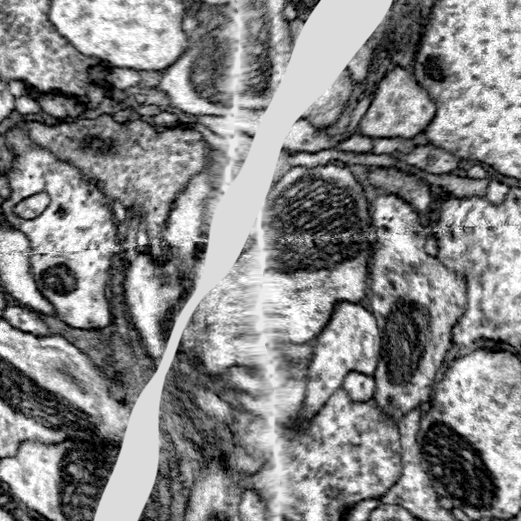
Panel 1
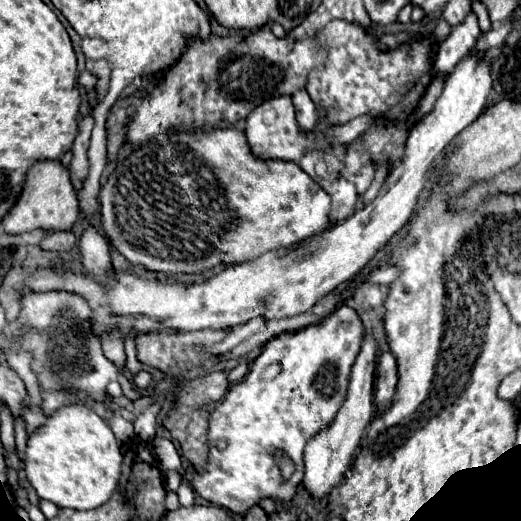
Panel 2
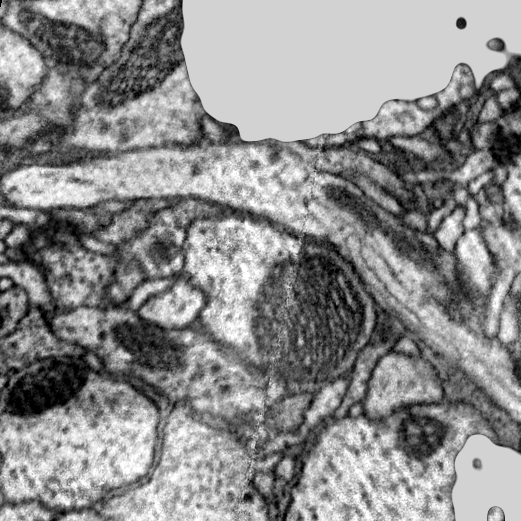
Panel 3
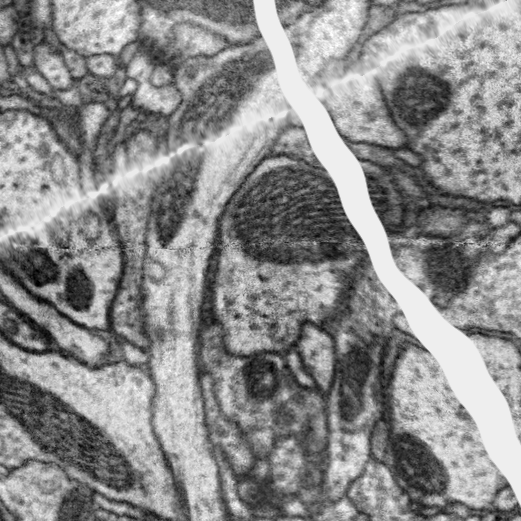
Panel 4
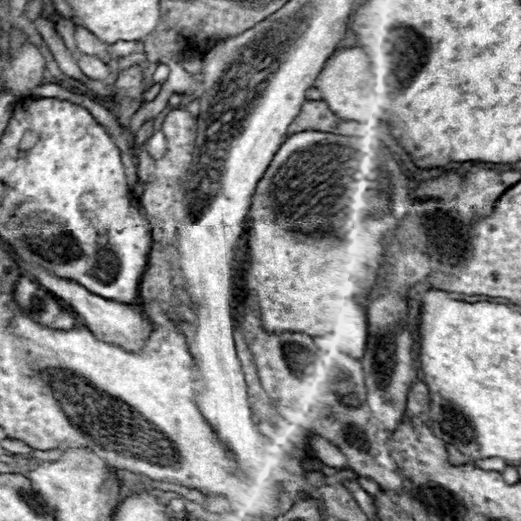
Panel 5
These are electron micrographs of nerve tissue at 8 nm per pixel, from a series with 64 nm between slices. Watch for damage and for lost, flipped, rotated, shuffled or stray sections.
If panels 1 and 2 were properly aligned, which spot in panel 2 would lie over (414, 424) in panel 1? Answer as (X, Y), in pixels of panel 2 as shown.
(290, 31)

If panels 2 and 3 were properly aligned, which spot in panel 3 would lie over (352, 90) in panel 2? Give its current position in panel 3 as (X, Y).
(87, 275)

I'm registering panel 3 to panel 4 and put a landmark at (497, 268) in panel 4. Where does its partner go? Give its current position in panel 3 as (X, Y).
(223, 466)

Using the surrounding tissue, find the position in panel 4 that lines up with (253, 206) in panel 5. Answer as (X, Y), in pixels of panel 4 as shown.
(223, 228)

